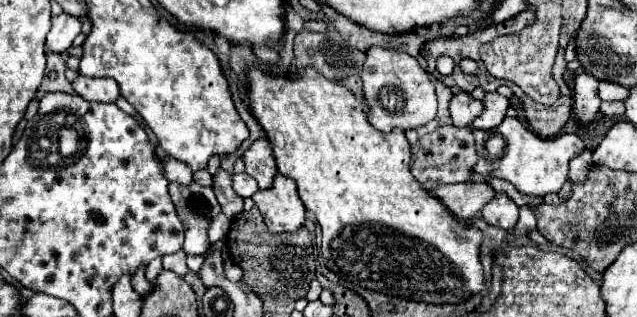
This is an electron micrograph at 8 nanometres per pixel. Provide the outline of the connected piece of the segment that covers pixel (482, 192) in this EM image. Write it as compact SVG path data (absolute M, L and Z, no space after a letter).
M458 183L458 185L442 185L430 191L438 197L458 219L470 221L478 215L478 211L488 203L496 191L488 183Z

